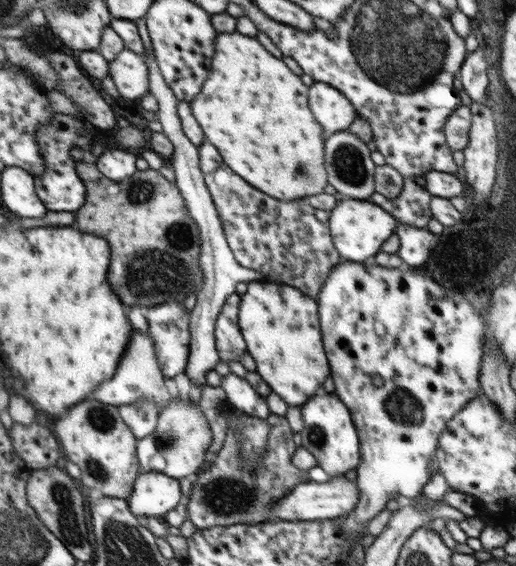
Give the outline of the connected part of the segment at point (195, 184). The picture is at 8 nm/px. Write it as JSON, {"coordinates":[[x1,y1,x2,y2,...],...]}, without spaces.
{"coordinates":[[153,52,149,55,143,54,147,68,149,70,149,93,158,100,159,109,156,116,161,123,162,133,169,138,173,144,173,157,168,162,175,169,176,181,175,185,179,188,181,196,185,201,185,206,191,214,191,218,195,220,197,228,199,228,199,236,201,236,201,253,199,253,199,266,203,272,203,287,196,296,196,305,190,311,190,352,188,355,185,376,189,378,191,384,202,389,206,386,206,374,209,371,215,371,215,366,220,362,216,350,216,339,214,338,214,326,221,313,221,307,225,305,225,299,236,292,235,288,239,283,248,283,249,281,257,281,257,278,263,278,261,274,257,274,256,270,245,268,235,260,233,251,229,248,223,230,223,222,219,218,216,206,212,200,212,196,206,187,204,176,199,166,198,146,195,146,185,136,180,117,178,115,178,104,180,100,175,97,173,89,167,85,167,81,159,71,157,59]]}

